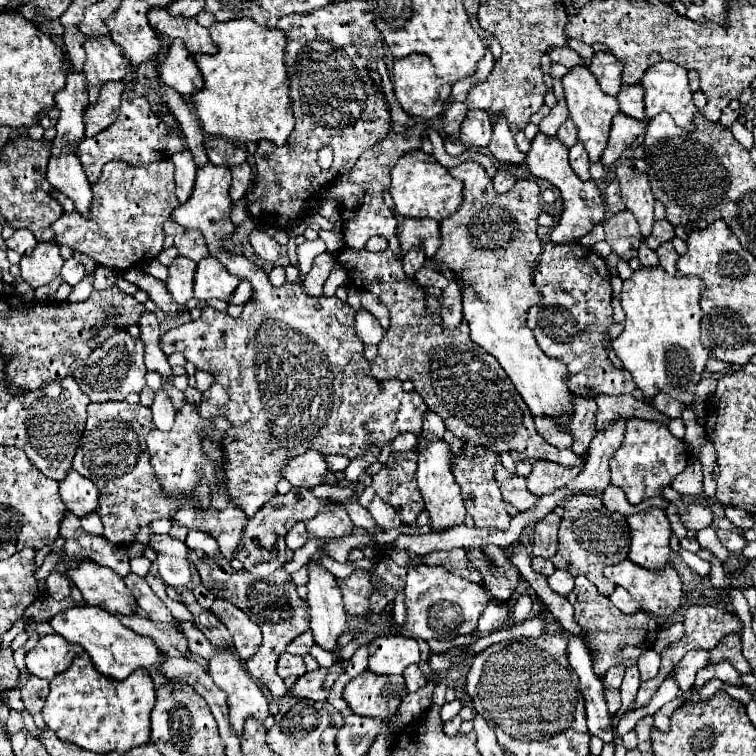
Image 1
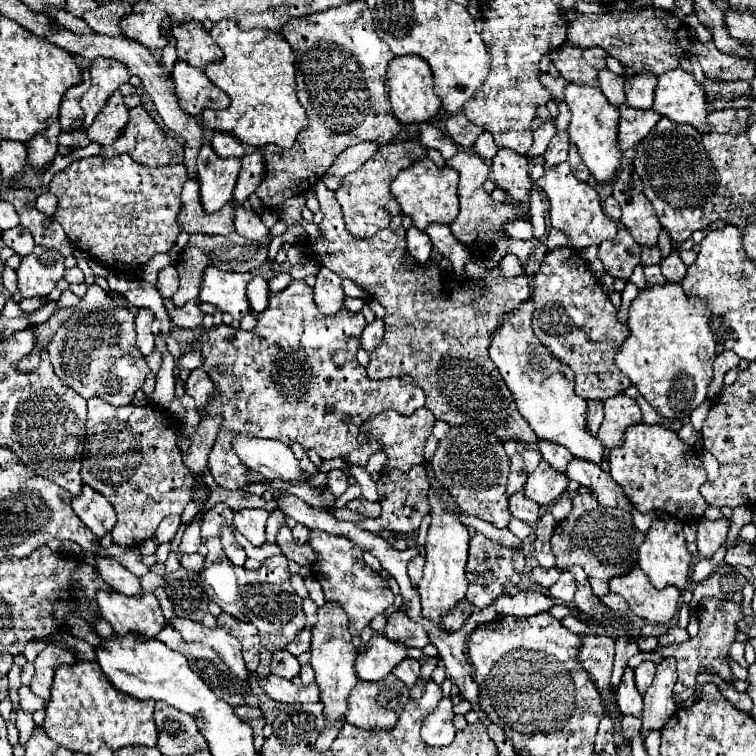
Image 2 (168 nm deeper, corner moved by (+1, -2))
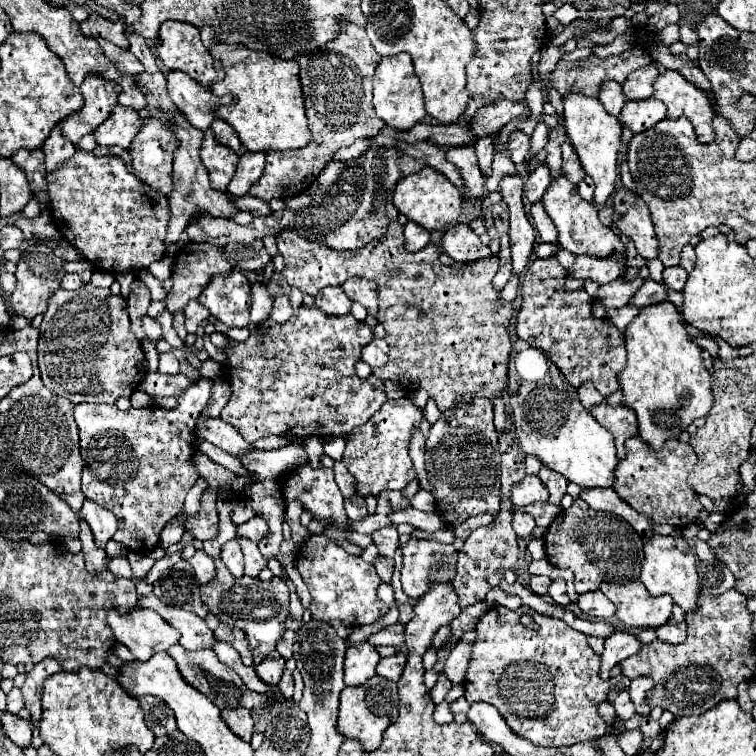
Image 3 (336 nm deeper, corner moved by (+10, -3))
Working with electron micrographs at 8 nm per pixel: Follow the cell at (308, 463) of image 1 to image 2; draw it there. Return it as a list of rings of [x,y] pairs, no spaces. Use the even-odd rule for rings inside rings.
[[[236,436],[234,450],[248,468],[260,472],[266,480],[296,480],[302,476],[302,468],[294,452],[278,440]]]

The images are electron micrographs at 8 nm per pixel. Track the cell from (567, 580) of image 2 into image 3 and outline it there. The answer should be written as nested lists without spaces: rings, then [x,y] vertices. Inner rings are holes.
[[[557,579],[557,581],[553,581],[553,583],[551,583],[551,587],[549,587],[549,597],[553,599],[553,603],[555,603],[555,605],[561,605],[561,607],[565,607],[565,605],[569,605],[569,603],[571,603],[571,599],[569,599],[569,595],[567,595],[565,581],[563,581],[563,579]]]

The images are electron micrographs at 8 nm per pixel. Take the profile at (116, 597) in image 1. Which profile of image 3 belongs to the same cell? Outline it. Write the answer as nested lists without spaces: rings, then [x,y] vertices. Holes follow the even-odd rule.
[[[139,607],[131,609],[129,615],[119,615],[109,611],[109,627],[113,629],[119,643],[129,647],[129,651],[139,661],[149,661],[155,653],[167,651],[171,645],[179,643],[179,633],[169,627],[155,611],[141,611]]]

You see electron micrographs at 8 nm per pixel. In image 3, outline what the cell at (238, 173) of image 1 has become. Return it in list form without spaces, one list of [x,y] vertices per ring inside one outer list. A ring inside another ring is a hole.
[[[243,153],[237,165],[237,171],[227,187],[227,193],[233,197],[241,197],[247,195],[247,191],[251,189],[251,185],[255,185],[263,173],[265,167],[265,153]]]

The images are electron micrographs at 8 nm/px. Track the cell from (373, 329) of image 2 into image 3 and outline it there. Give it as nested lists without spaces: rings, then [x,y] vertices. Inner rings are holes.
[[[375,339],[373,343],[369,343],[369,347],[365,347],[363,361],[369,363],[371,367],[383,367],[387,363],[387,353],[389,353],[389,347],[385,339]]]

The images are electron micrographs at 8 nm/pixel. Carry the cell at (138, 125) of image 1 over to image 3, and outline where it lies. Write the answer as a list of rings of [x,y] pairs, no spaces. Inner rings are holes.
[[[145,119],[129,149],[135,177],[153,189],[169,195],[173,189],[171,163],[173,151],[179,147],[175,133],[157,119]]]

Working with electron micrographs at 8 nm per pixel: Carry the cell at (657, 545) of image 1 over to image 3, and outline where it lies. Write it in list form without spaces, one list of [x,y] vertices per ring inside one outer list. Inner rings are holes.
[[[655,535],[647,545],[645,545],[645,561],[641,569],[641,583],[647,587],[647,591],[653,597],[659,595],[671,595],[673,601],[683,607],[685,613],[697,611],[697,601],[699,601],[699,575],[697,575],[697,559],[695,553],[691,551],[689,543],[683,537],[663,537]]]

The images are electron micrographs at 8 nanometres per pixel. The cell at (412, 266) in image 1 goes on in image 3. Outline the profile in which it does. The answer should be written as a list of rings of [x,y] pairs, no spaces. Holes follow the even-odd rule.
[[[409,221],[405,225],[405,249],[407,251],[415,253],[415,251],[423,249],[429,243],[429,239],[431,239],[431,233],[425,227],[421,227],[419,223]]]

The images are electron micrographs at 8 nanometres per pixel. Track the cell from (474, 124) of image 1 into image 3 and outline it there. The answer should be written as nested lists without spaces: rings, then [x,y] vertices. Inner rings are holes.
[[[481,137],[475,143],[475,153],[479,157],[479,167],[485,177],[491,175],[491,161],[493,161],[493,139],[491,137]]]

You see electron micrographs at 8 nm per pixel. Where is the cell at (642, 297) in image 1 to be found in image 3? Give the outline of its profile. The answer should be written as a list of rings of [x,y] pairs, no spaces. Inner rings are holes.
[[[671,301],[643,307],[641,313],[627,327],[625,347],[627,347],[627,367],[619,375],[619,385],[621,385],[621,393],[623,393],[621,405],[635,411],[637,423],[639,423],[639,437],[651,449],[661,451],[669,439],[679,439],[679,435],[683,431],[687,431],[687,427],[695,419],[705,417],[709,413],[711,401],[713,401],[711,375],[703,365],[701,347],[689,339],[687,329],[683,327],[679,313]]]

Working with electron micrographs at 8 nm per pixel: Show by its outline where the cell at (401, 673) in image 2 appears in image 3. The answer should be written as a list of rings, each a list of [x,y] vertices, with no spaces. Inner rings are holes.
[[[395,653],[391,657],[383,657],[377,665],[377,675],[391,679],[391,681],[399,681],[403,667],[405,667],[405,661],[407,661],[405,653]]]

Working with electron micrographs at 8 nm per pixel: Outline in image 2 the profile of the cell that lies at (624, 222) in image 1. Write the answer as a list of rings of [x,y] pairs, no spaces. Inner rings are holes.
[[[620,228],[618,234],[620,236],[616,236],[614,240],[606,240],[600,244],[598,258],[602,260],[608,274],[612,274],[614,278],[628,280],[634,266],[640,264],[642,248],[634,242],[628,228]]]

